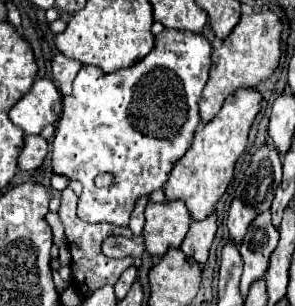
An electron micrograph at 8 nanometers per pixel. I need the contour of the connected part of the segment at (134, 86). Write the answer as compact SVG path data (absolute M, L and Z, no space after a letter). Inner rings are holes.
M163 30L157 38L155 38L155 48L151 50L151 54L147 54L143 60L139 60L135 66L127 68L127 70L117 70L117 72L111 72L111 74L105 74L103 70L97 70L95 66L83 66L73 82L73 92L69 96L63 98L63 114L61 114L61 120L57 122L57 130L55 130L55 138L53 138L53 148L51 148L51 166L53 166L53 172L55 174L61 174L69 180L77 180L81 182L83 190L79 194L79 202L77 202L77 216L89 224L97 224L97 222L111 222L111 224L117 224L117 226L127 226L129 224L129 216L131 216L131 210L135 206L135 202L143 196L149 196L151 192L159 190L165 186L167 178L169 178L169 172L173 170L175 162L187 152L187 148L191 146L193 142L193 132L199 124L199 112L197 112L197 102L201 98L201 90L207 82L207 76L209 76L209 68L211 68L211 44L201 36L201 34L195 34L195 32L185 32L185 30ZM99 174L111 174L113 176L113 182L109 188L97 188L95 186L95 176Z

